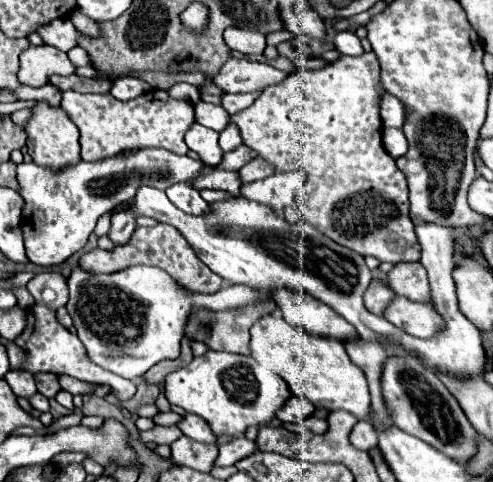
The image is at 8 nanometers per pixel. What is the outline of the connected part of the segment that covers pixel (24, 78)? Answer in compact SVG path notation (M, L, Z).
M30 46L20 56L20 82L28 86L44 86L52 74L74 74L68 54L54 46Z

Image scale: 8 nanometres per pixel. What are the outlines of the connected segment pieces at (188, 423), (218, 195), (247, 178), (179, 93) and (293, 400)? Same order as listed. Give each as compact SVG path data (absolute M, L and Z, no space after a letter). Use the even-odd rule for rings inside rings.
M186 414L182 420L180 420L180 426L178 426L188 438L196 440L196 442L204 442L204 444L216 444L216 434L212 432L210 424L196 416L196 414Z
M204 188L204 190L200 190L200 196L206 200L206 202L222 202L222 200L232 200L234 196L232 194L226 194L226 192L222 192L222 190L210 190L210 188Z
M254 158L252 162L248 162L244 168L240 168L238 172L242 178L242 182L254 182L254 180L260 180L260 178L266 178L270 174L274 174L274 168L272 164L268 164L266 160L262 158Z
M178 82L178 84L170 86L166 92L168 92L168 96L178 98L178 100L188 100L188 102L192 102L192 104L200 102L200 92L198 92L198 88L192 86L192 84L188 84L188 82L186 82L186 84L184 84L184 82Z
M290 396L284 402L284 406L276 412L276 418L282 422L302 424L308 416L312 416L312 412L314 412L314 408L312 408L312 404L308 404L308 400L298 398L298 396Z

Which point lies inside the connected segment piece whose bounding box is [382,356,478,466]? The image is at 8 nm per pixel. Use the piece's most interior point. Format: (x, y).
(420, 404)

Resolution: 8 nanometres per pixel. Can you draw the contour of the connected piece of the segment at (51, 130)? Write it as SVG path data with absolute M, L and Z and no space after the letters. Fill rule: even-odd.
M38 102L32 108L32 118L26 126L26 134L28 134L28 140L26 140L28 154L32 156L32 160L38 166L50 168L52 172L60 172L64 168L70 168L70 166L76 166L78 162L82 162L78 128L62 108L50 108L46 102Z

